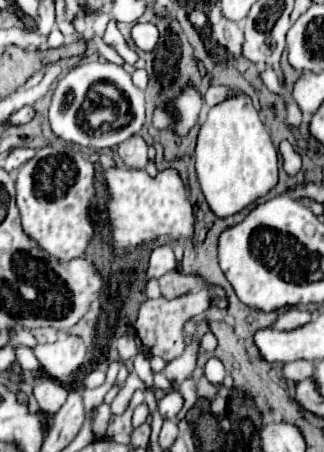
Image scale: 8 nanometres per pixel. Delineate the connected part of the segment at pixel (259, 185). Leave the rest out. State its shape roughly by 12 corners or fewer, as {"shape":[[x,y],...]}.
{"shape":[[251,97],[211,107],[197,177],[233,215],[277,183],[277,151]]}

